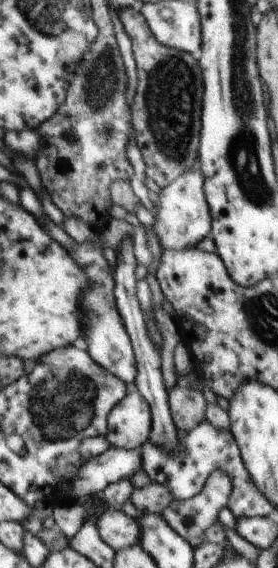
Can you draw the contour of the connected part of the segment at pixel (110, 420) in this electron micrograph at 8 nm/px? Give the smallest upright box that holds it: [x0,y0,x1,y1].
[105,390,152,450]

